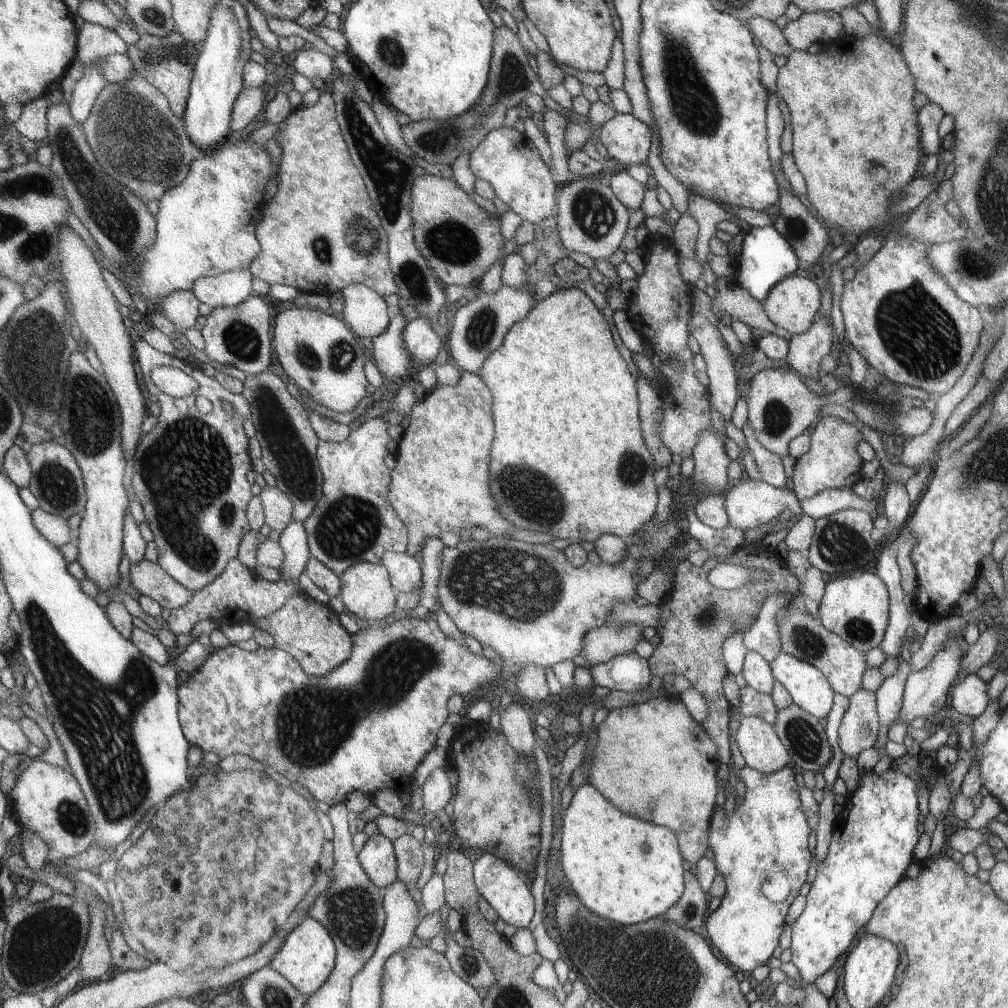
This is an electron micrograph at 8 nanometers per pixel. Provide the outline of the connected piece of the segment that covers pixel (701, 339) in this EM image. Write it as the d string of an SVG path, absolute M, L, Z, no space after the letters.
M700 313L692 314L690 327L692 336L696 338L701 348L698 358L705 362L705 371L710 379L708 390L710 391L711 406L714 406L714 410L718 410L722 414L725 421L730 422L738 399L738 381L735 375L733 354L724 338L722 338L720 330L706 316Z

